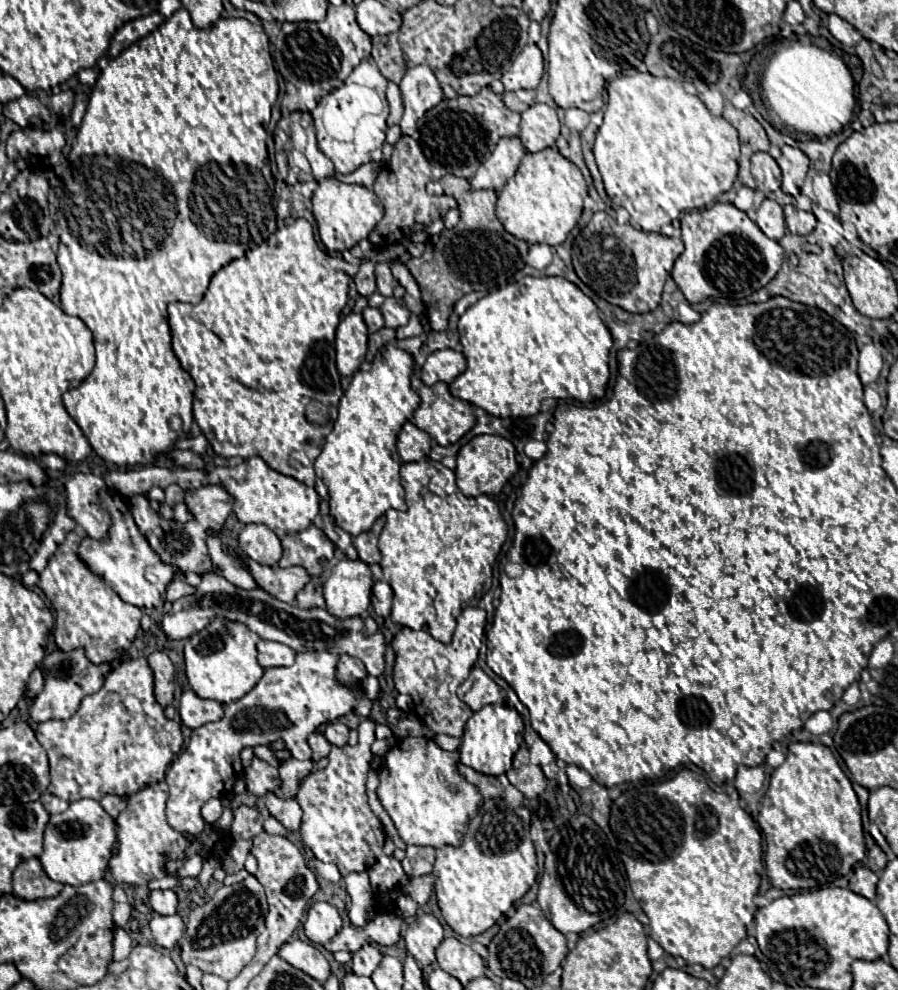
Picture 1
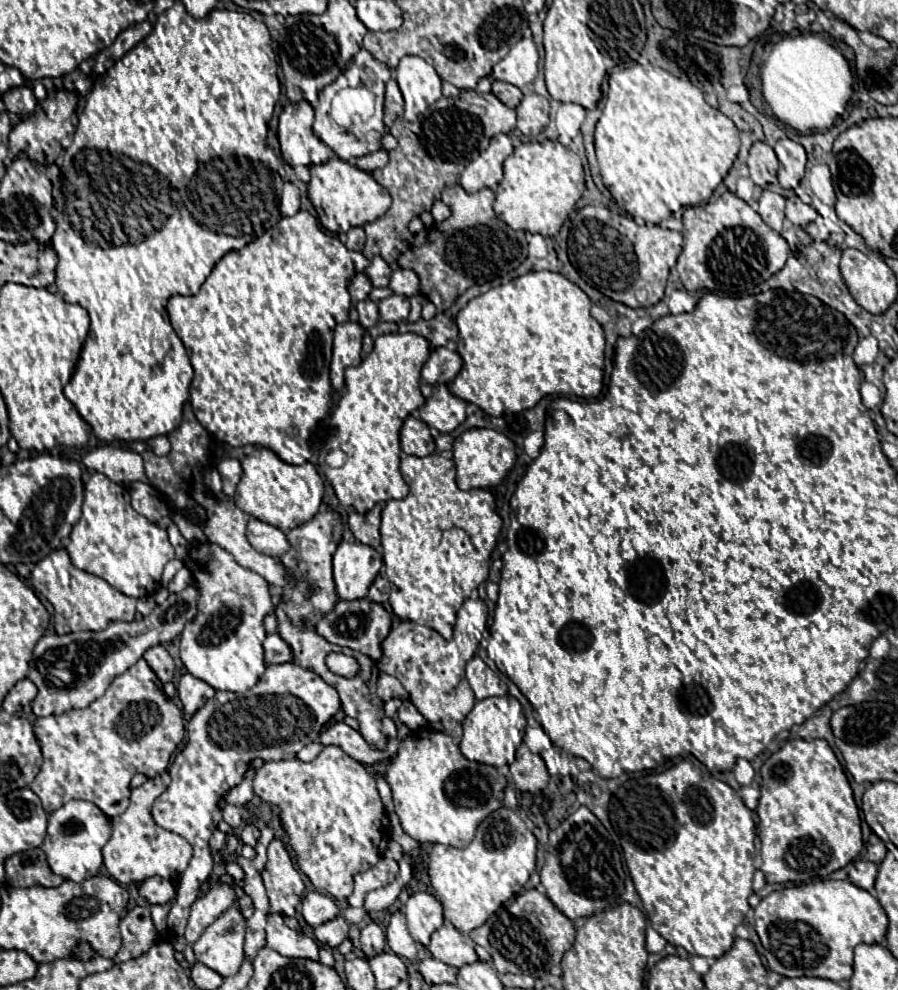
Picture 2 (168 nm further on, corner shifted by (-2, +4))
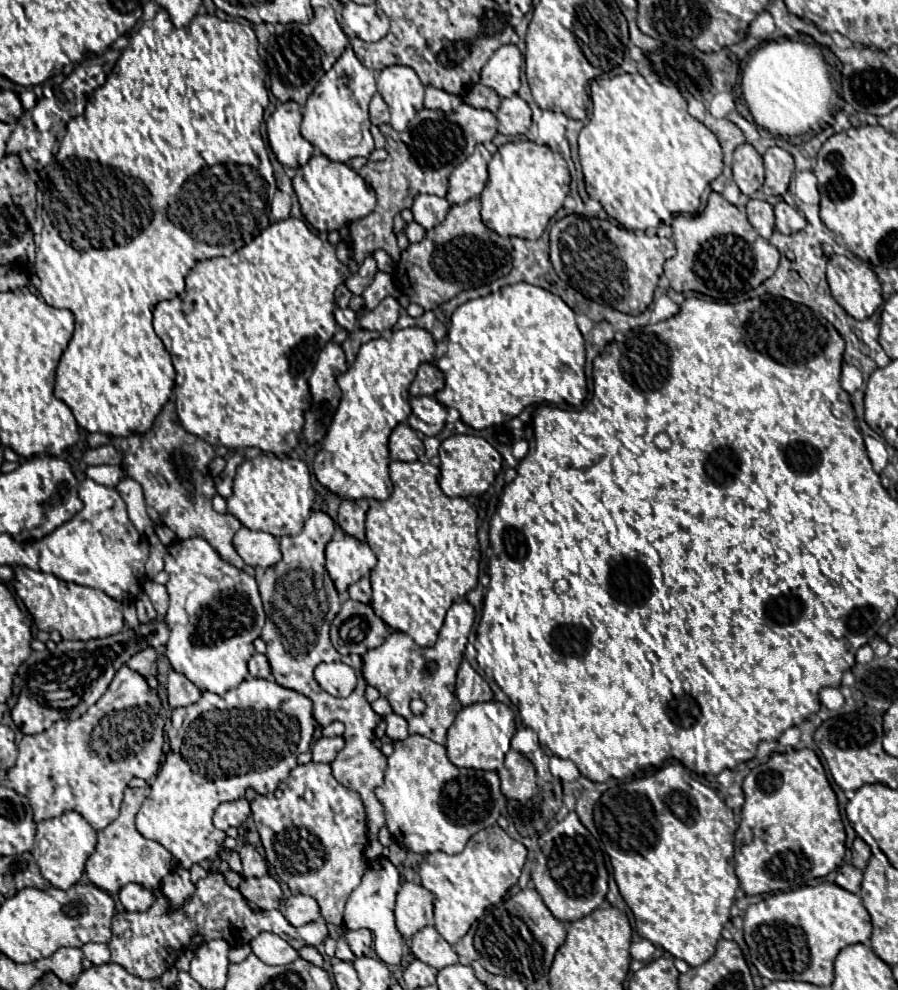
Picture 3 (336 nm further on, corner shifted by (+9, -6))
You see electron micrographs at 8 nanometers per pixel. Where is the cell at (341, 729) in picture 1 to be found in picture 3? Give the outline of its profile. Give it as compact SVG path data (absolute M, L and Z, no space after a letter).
M322 737L312 745L312 761L332 763L342 749L344 749L342 737Z

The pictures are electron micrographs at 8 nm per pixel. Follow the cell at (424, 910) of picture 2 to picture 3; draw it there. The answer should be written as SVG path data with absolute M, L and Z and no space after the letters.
M404 883L396 899L396 927L404 939L412 939L422 927L434 923L432 895L416 883Z

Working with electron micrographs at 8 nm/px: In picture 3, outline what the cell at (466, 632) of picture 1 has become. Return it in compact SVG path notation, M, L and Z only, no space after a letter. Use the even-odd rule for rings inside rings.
M467 601L456 602L446 613L434 647L418 647L408 633L396 631L382 643L382 647L376 647L374 651L368 651L362 657L364 661L362 673L366 683L376 687L380 695L390 701L394 713L402 715L408 721L412 735L428 737L440 745L446 743L448 727L462 711L462 705L454 695L454 679L462 661L462 653L468 643L468 636L472 631L474 618L474 608ZM416 697L426 703L422 715L408 713L408 705Z

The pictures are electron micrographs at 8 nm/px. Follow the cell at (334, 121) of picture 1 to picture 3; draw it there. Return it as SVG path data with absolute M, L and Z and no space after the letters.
M348 47L334 67L320 79L318 87L312 91L300 133L316 149L320 149L330 161L348 163L354 157L368 157L374 149L374 139L370 135L368 103L376 95L376 73L364 67L354 51Z

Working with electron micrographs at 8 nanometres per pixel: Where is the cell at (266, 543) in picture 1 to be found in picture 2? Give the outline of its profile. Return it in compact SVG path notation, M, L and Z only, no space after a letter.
M249 519L247 539L255 551L265 553L273 559L279 559L283 553L289 551L289 541L287 541L285 533L269 523L259 521L259 519Z

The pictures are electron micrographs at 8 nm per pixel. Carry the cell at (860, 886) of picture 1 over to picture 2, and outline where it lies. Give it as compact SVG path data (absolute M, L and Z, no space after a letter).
M855 859L855 861L851 861L847 865L847 873L849 873L849 879L857 887L873 893L873 883L875 883L875 877L877 877L877 865L875 863L863 861L863 859Z

